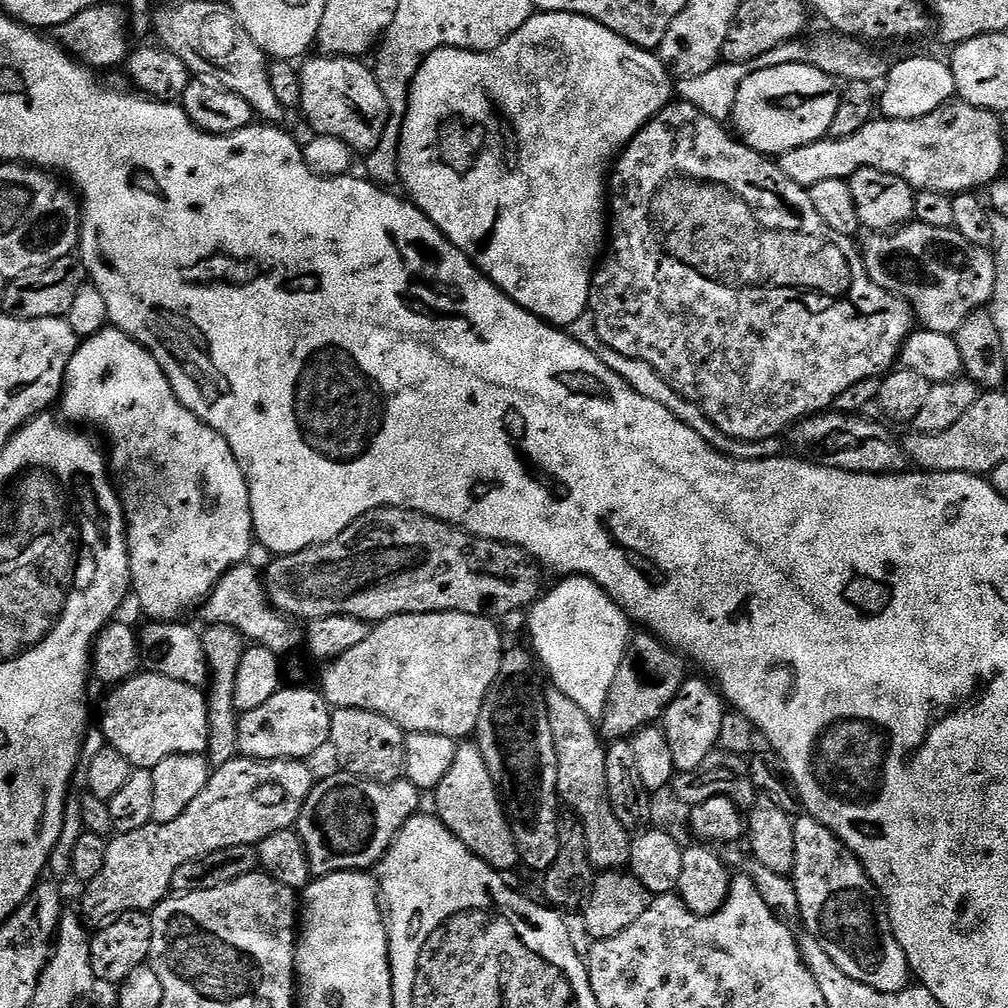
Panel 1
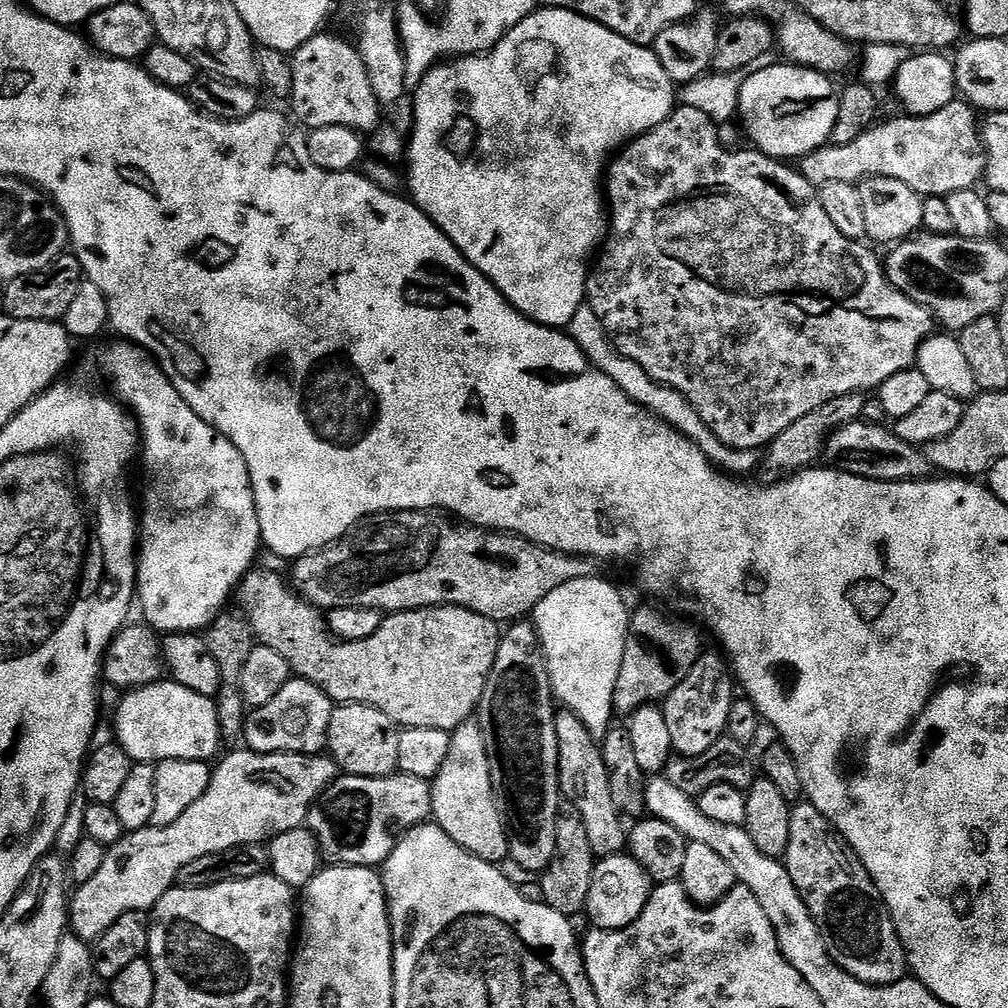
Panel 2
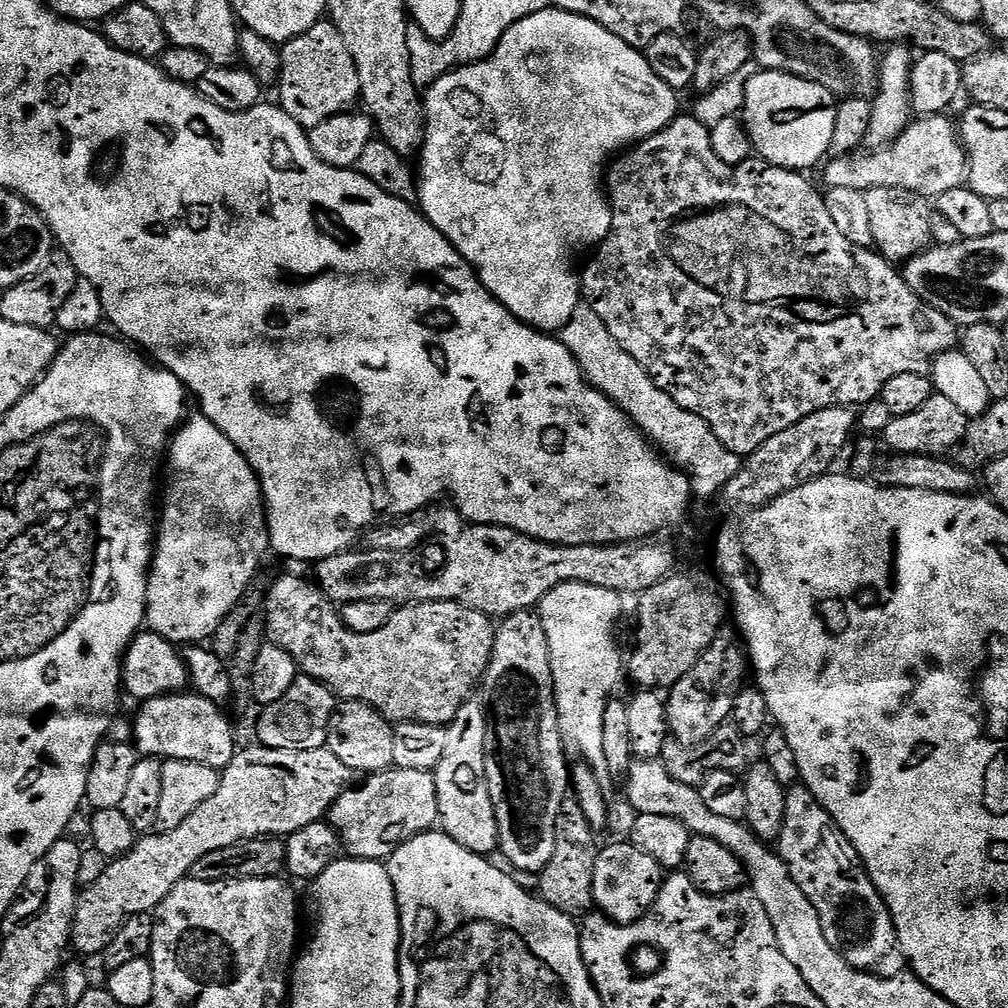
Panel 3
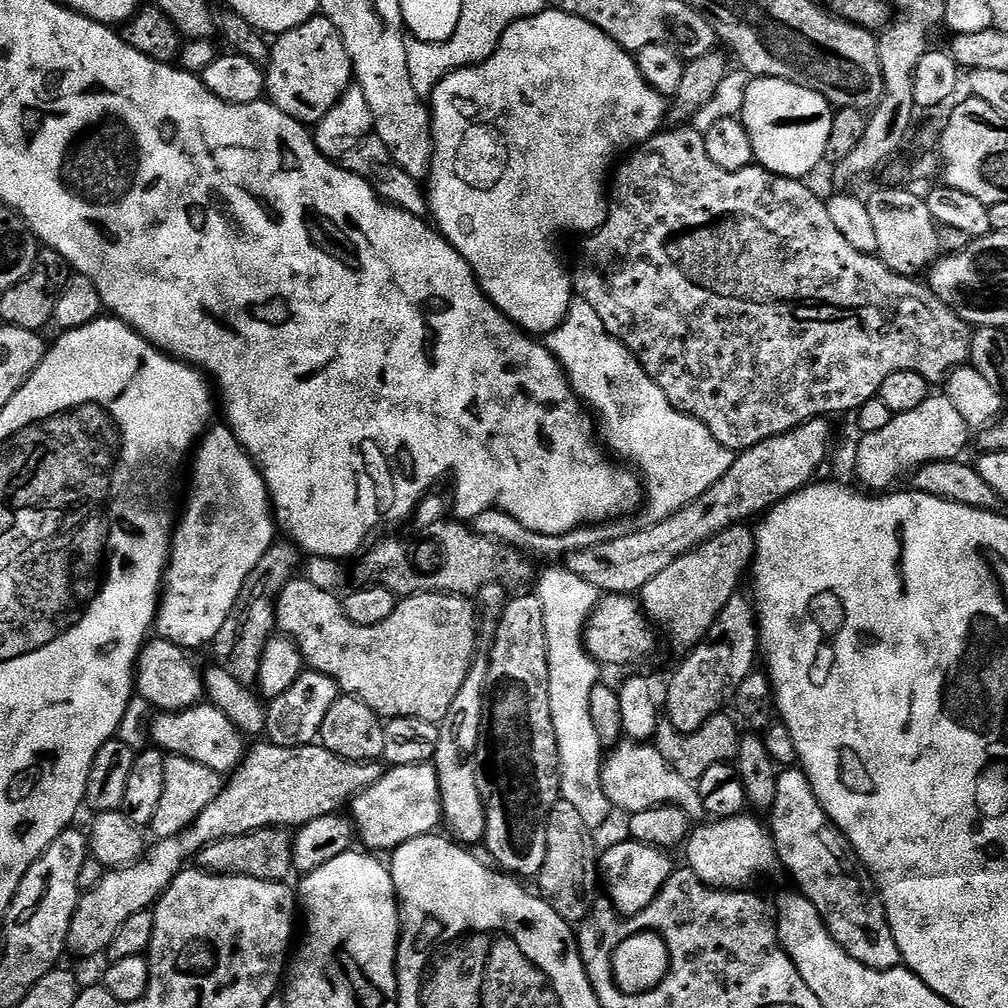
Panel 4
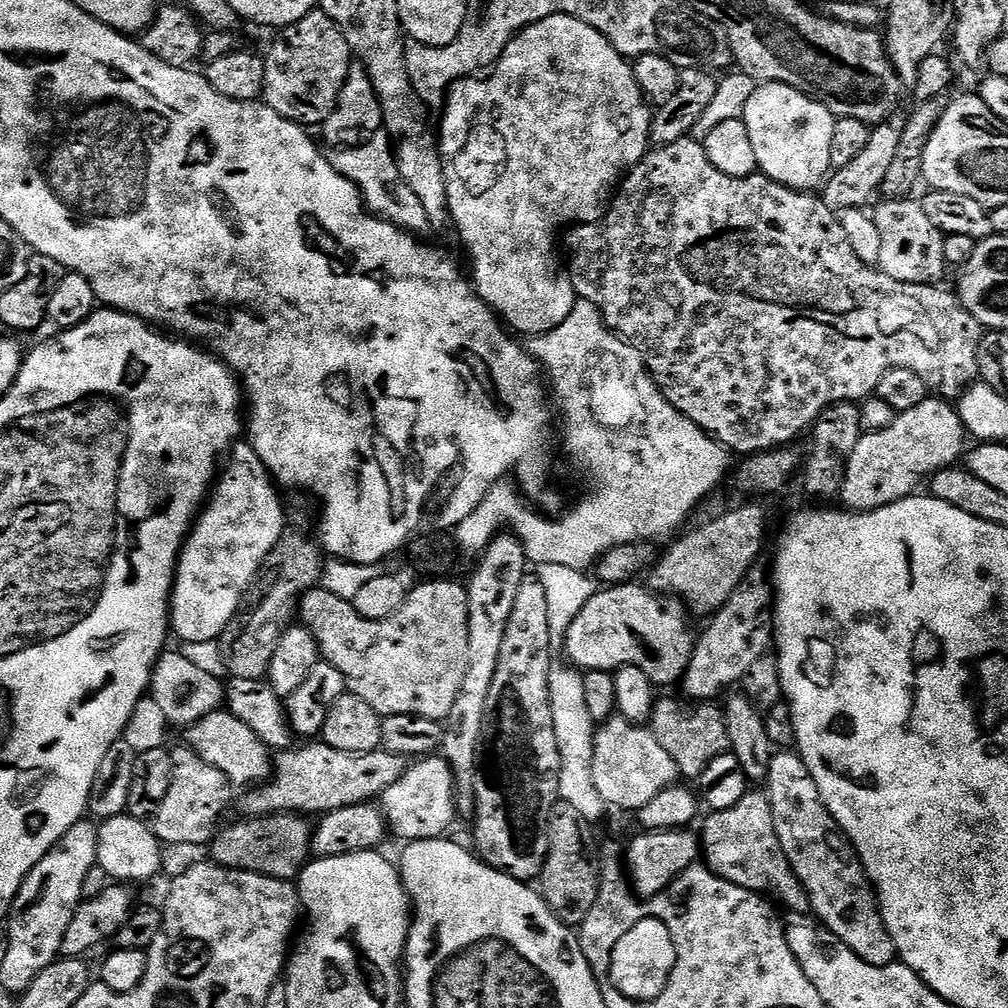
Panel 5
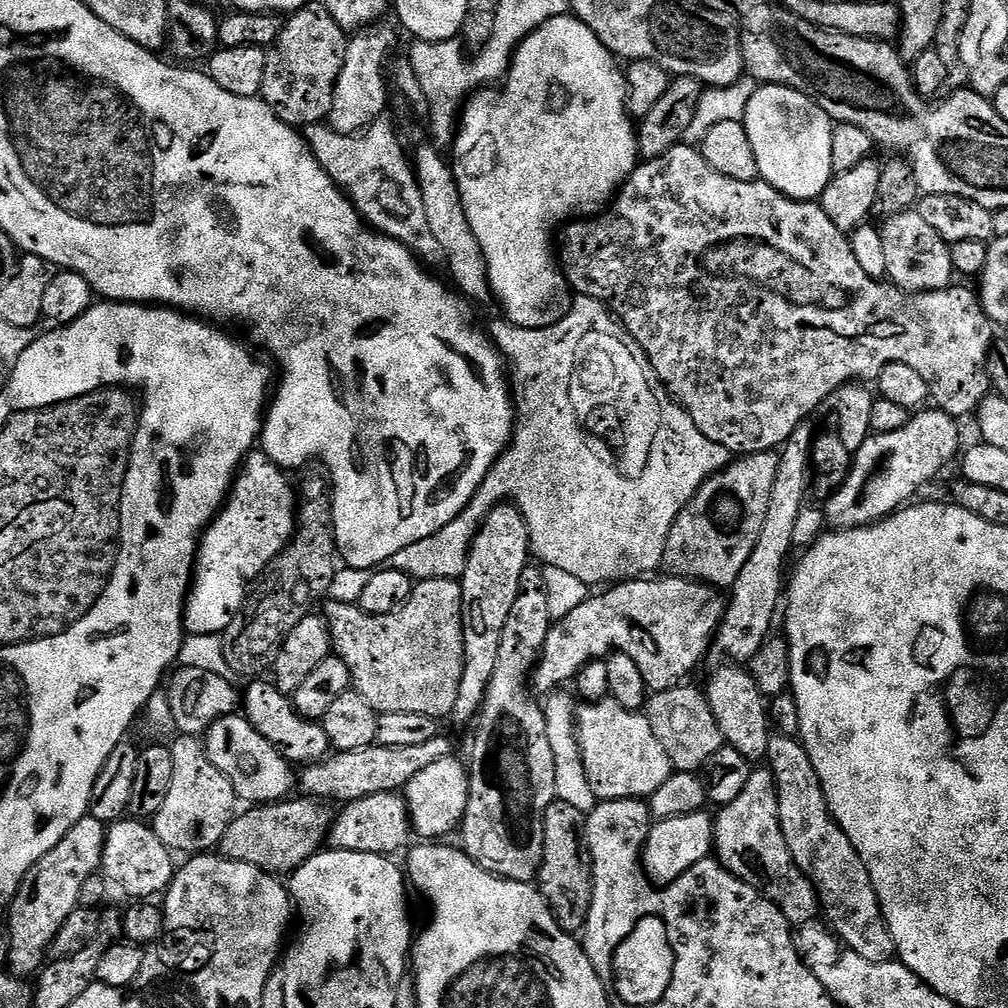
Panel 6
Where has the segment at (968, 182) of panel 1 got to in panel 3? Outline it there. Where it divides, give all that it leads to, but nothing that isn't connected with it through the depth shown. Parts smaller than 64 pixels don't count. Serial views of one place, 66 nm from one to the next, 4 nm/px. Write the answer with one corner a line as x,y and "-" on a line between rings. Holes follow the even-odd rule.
921,115
913,119
903,133
887,148
861,150
851,156
838,156
823,165
825,185
828,188
846,186
846,190
865,193
878,186
890,186
898,190
910,190
925,198
937,198
944,191
954,190
965,183
968,170
968,153
960,142
960,134
955,123
947,120
947,115

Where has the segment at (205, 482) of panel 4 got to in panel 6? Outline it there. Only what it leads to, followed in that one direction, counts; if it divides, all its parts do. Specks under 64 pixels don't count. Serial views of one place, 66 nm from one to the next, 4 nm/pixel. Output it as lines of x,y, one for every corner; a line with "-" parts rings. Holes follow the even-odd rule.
253,450
244,459
223,508
217,512
215,520
204,529
200,537
194,565
194,583
184,606
184,627
189,633
211,636
224,633
230,622
234,622
236,615
244,609
250,586
259,581
270,562
274,562
274,558
290,543
292,533
296,530
298,496
294,491
294,484
288,481
288,476
289,473
277,466
263,450

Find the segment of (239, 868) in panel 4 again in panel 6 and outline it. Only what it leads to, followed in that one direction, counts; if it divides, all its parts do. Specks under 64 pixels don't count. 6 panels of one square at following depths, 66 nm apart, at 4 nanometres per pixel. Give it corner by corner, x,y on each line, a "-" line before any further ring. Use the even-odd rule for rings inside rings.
319,798
292,799
252,806
247,809
249,812
241,811
233,816
228,827
219,833
219,855
225,860
258,866
263,872
269,872
277,878
291,877
292,873
325,847
334,819
331,803

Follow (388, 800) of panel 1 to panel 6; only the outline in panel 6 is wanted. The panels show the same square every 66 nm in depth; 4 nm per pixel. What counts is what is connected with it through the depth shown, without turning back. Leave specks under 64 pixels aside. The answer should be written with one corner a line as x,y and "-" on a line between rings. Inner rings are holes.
455,755
442,758
431,766
426,766
422,774
414,774
402,790
408,801
408,817
412,819
415,835
424,842
440,842
448,837
451,831
459,829
464,822
468,805
469,769

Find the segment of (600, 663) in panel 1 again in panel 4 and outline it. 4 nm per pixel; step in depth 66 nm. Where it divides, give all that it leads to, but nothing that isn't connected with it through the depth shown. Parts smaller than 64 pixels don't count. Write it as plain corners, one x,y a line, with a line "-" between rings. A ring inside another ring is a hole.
565,567
550,568
543,572
536,593
542,602
542,614
545,619
547,640
547,661
550,662
550,712
551,721
554,722
554,732
558,742
560,766
560,793
561,799
573,803
588,829
598,832
599,829
613,815
614,809
608,795
605,794
601,782
603,768
604,747
598,738
598,730
594,727
594,720
590,714
590,695
594,686
601,681
602,671
599,661
589,655
583,642
583,631
587,627
588,619
600,601
597,588
579,578

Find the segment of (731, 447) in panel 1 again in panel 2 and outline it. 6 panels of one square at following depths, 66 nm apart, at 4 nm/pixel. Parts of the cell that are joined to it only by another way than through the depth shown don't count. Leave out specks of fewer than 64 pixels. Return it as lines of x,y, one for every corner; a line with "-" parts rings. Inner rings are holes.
587,306
580,308
578,314
574,314
574,318
568,323
566,332
567,335
571,336
573,342
587,354
593,365
612,378
633,402
641,404
643,408
665,420
671,428
675,428
676,431
694,441
702,450
705,458
712,461
717,469
728,474
740,474
736,472
752,472
759,460
761,463
762,456
759,451
751,452
750,450
738,450
726,446
710,431
706,422
702,422
702,418
698,418
694,406
690,406
690,402
684,395
675,392
673,388
664,387
659,380
650,378
650,374
646,374
646,370
642,370
642,366
638,366
638,362
621,356
612,347
608,337
604,335
602,322
598,322
598,314
594,314
592,308

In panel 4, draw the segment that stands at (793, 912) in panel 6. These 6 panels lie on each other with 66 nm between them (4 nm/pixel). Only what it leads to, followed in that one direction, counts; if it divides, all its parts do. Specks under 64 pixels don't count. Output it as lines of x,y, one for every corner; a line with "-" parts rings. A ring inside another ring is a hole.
749,814
713,819
712,824
697,823
683,845
682,853
687,867
703,884
721,890
748,890
767,872
778,868
776,843
772,840
769,825
755,820

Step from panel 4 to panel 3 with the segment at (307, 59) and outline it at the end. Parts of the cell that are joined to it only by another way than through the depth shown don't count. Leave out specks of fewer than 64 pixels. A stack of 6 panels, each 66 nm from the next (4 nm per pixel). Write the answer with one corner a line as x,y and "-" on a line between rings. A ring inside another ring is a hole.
331,22
310,26
306,34
298,34
298,38
289,40
280,48
280,57
279,107
305,130
357,107
360,100
358,70
354,58
350,58
350,50
346,50
346,42
342,42
342,34
338,34

